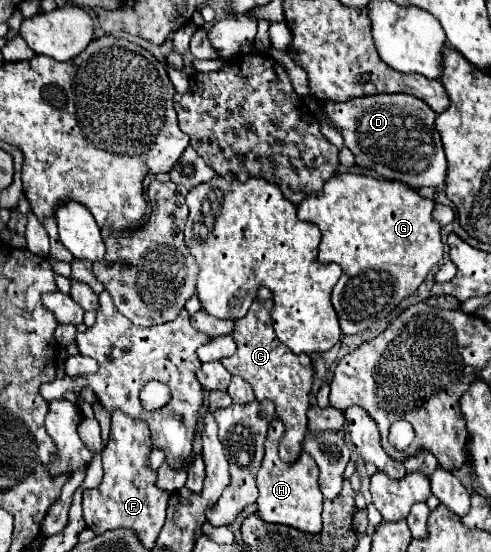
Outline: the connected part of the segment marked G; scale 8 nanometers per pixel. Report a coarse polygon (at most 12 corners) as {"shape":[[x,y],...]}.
{"shape":[[336,174],[298,206],[366,332],[442,260],[434,200]]}

